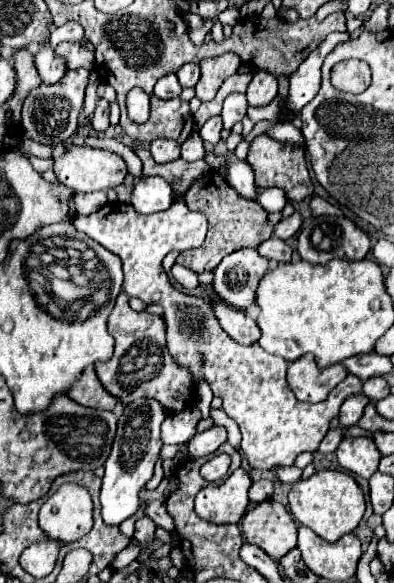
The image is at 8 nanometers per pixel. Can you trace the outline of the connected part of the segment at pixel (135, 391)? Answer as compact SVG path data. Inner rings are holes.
M119 293L117 303L109 315L107 321L107 329L115 339L115 353L109 361L97 361L95 363L95 371L97 377L101 381L101 385L113 395L117 397L123 405L133 403L135 399L155 399L161 403L161 407L167 413L177 413L189 407L191 397L195 399L195 393L191 393L193 389L193 377L191 371L181 367L167 351L165 347L165 321L157 315L149 315L149 313L137 313L129 307L127 303L127 295ZM133 349L139 349L139 353L145 353L147 363L143 369L137 369L135 359L129 355L133 353Z

